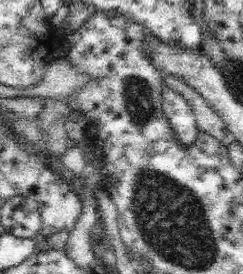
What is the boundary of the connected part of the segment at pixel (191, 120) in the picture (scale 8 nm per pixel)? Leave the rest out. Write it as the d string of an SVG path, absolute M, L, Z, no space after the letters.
M167 83L163 86L162 98L162 108L170 126L185 144L192 144L199 130L190 103Z

